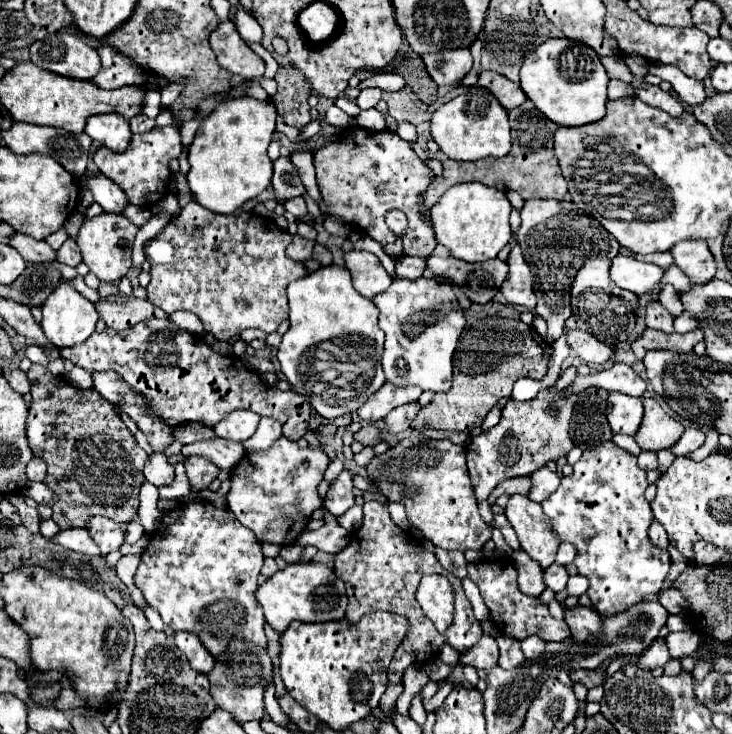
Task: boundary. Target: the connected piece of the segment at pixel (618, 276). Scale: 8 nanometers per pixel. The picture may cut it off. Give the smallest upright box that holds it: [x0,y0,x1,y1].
[611,254,665,296]

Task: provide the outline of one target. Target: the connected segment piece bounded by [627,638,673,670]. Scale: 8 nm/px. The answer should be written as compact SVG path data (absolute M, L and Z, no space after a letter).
M655 638L651 642L651 646L647 646L641 652L641 656L633 656L627 664L635 664L637 668L655 670L655 668L665 668L671 660L673 660L673 656L669 654L669 648L667 648L665 638Z

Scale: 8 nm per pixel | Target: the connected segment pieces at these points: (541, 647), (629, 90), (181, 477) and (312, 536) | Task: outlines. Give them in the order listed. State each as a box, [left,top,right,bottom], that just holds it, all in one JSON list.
[[521,636,547,660],[608,79,634,100],[159,464,189,500],[297,506,349,554]]

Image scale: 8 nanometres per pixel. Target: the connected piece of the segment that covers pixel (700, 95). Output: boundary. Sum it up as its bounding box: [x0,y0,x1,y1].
[649,64,705,106]

